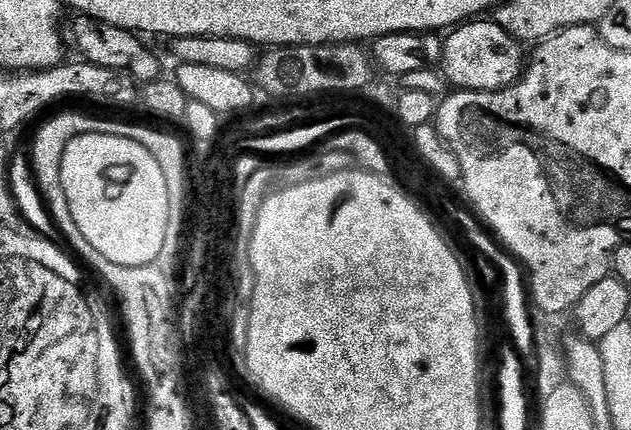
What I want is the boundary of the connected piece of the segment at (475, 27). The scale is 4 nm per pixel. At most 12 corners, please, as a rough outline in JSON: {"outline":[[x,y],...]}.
{"outline":[[492,19],[444,37],[439,70],[454,89],[520,80],[523,44]]}

